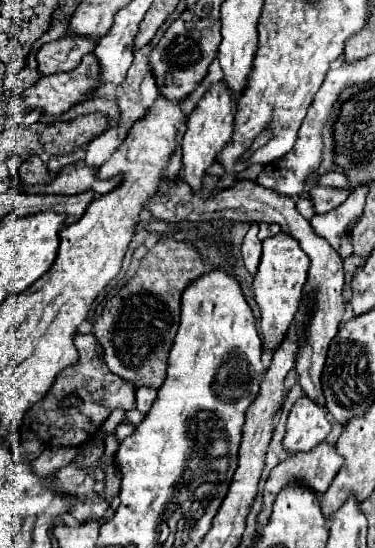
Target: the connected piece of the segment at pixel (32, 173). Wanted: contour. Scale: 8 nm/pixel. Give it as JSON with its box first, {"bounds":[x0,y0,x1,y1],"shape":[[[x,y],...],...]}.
{"bounds":[19,154,51,184],"shape":[[[29,154],[27,160],[21,164],[19,178],[25,184],[39,184],[39,182],[47,182],[51,174],[45,160],[41,160],[37,154]]]}

